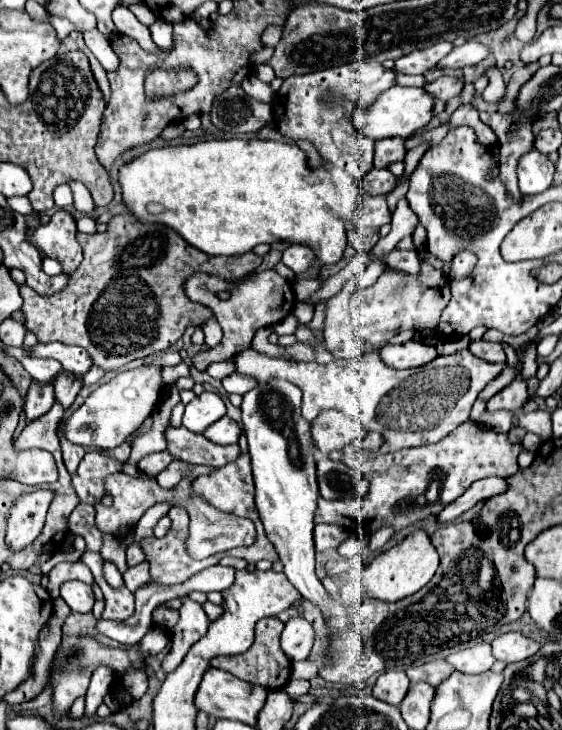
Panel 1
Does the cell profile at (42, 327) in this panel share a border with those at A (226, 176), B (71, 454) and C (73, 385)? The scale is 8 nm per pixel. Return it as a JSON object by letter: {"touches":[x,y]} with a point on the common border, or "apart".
{"A":{"touches":[183,238]},"B":"apart","C":"apart"}

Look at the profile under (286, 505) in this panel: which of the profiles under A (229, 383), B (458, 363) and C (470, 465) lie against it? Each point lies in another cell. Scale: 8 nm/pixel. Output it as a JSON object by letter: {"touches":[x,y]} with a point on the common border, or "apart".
{"A":{"touches":[249,390]},"B":{"touches":[297,387]},"C":{"touches":[315,510]}}

